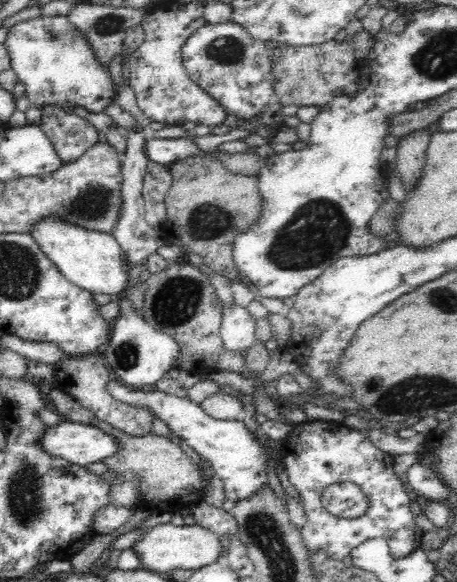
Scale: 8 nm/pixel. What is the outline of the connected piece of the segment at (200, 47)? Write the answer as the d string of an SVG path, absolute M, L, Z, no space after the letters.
M225 22L217 25L206 23L196 29L195 33L190 35L182 45L181 55L184 61L184 68L193 83L196 83L211 97L215 97L227 109L229 115L235 115L235 117L248 122L255 117L254 115L261 113L263 107L273 97L272 51L272 49L267 48L265 41L253 37L241 25L237 25L235 22Z

